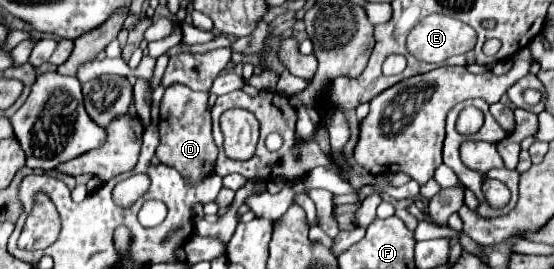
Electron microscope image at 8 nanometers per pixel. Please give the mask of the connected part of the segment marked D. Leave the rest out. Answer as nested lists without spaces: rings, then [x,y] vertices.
[[[171,84],[163,94],[159,110],[159,146],[155,156],[163,164],[175,168],[191,184],[199,184],[207,176],[215,174],[219,150],[211,134],[211,110],[207,98],[209,96],[203,92],[193,92],[183,84]]]

